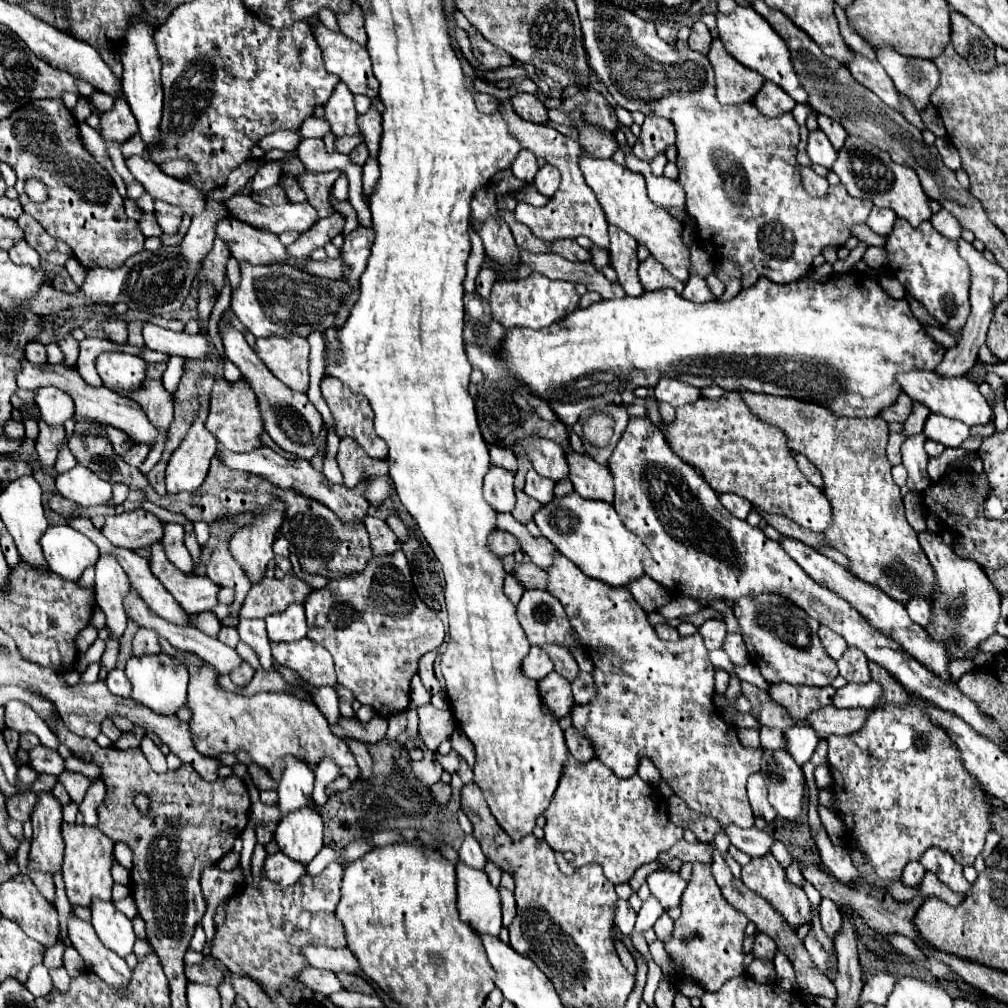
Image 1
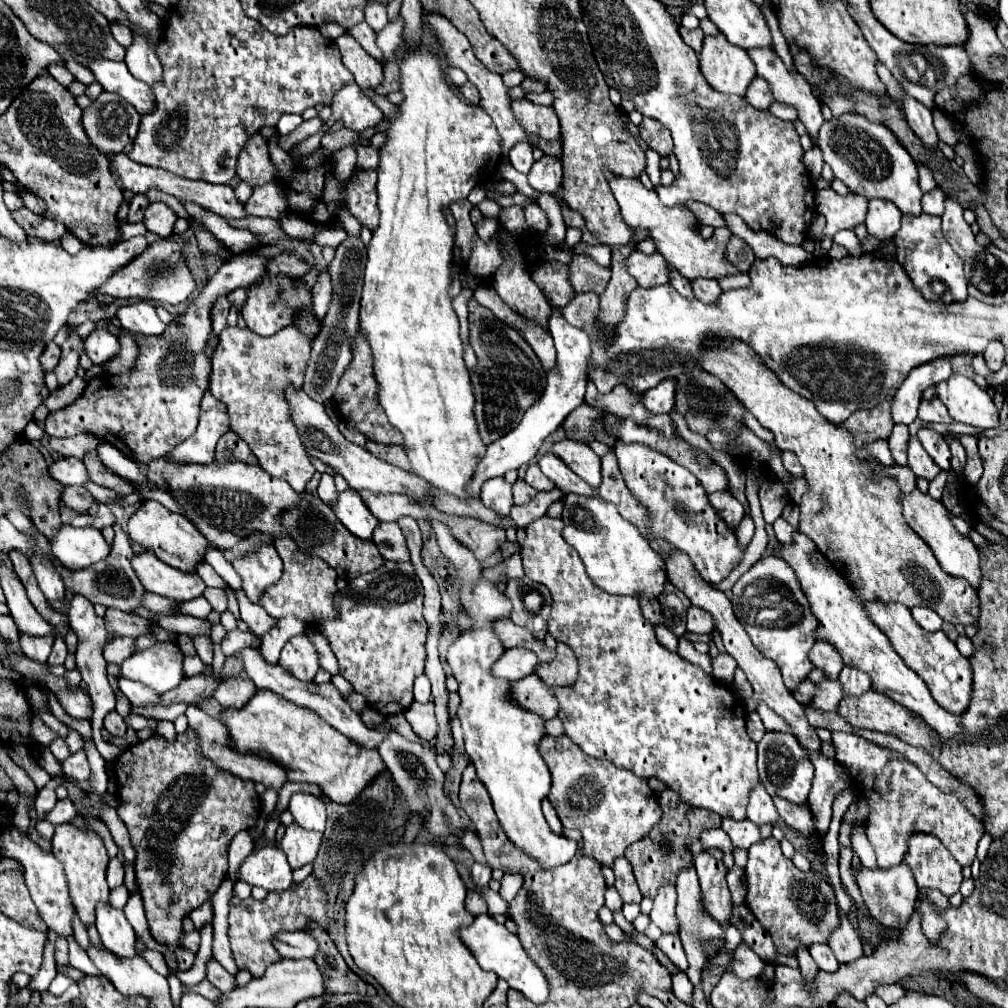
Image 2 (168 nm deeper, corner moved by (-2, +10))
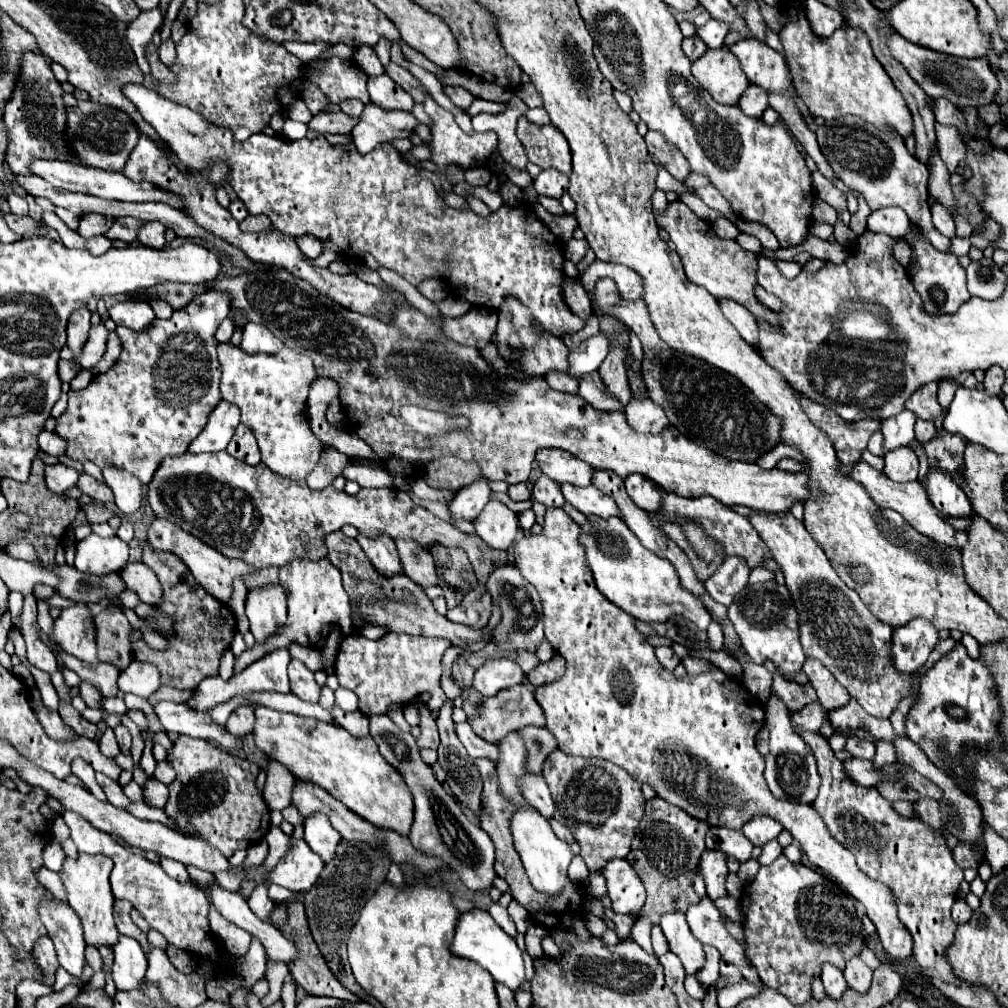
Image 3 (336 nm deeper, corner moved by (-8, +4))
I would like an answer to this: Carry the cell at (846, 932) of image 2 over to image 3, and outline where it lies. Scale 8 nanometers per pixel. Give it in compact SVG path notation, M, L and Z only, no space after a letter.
M852 956L846 962L844 978L846 978L850 988L854 988L858 992L864 992L864 990L868 990L870 982L872 982L872 970L860 960L860 956Z

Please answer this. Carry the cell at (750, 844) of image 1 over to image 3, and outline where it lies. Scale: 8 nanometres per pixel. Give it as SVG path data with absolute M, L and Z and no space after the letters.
M710 828L706 834L706 846L710 850L722 850L734 856L738 862L746 862L752 856L754 844L744 836L742 830Z

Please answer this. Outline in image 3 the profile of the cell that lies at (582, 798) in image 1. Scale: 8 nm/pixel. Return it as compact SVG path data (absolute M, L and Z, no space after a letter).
M554 750L544 766L542 766L542 776L546 778L546 784L550 788L550 794L556 804L556 820L558 820L558 800L560 800L560 822L570 828L570 832L576 836L580 844L580 856L584 858L586 866L590 872L606 866L614 858L626 858L632 846L632 840L636 836L636 828L644 818L644 794L642 794L642 784L636 782L632 776L626 774L620 766L600 760L600 758L574 758L564 754L562 750Z

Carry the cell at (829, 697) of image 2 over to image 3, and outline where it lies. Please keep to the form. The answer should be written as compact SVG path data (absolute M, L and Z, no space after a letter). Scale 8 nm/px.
M816 700L806 704L802 710L794 712L792 722L796 726L804 726L804 730L820 730L822 724L826 722L826 716L828 716L828 710L820 704L820 700Z

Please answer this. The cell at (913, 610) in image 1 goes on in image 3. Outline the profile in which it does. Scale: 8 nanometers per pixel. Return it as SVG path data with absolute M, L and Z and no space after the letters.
M914 618L906 626L894 630L892 660L900 672L916 672L940 642L940 634L932 622Z

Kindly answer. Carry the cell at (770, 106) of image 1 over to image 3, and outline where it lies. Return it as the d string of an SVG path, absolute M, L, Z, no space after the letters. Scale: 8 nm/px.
M752 84L752 86L742 94L738 106L744 110L744 114L758 118L758 116L762 116L764 110L768 108L768 92L766 92L764 88Z

